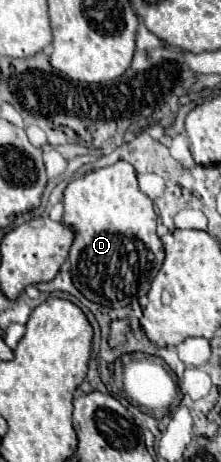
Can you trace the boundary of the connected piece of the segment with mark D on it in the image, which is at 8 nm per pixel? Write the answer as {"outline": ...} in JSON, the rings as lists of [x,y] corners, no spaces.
{"outline":[[[117,161],[111,167],[103,167],[83,177],[77,177],[67,185],[63,205],[65,205],[63,223],[75,233],[75,241],[69,251],[71,279],[73,285],[83,293],[83,297],[105,307],[121,309],[131,305],[139,297],[147,295],[151,281],[155,279],[155,275],[163,265],[165,251],[155,231],[157,215],[153,211],[153,203],[145,193],[139,191],[135,169],[125,161]]]}

